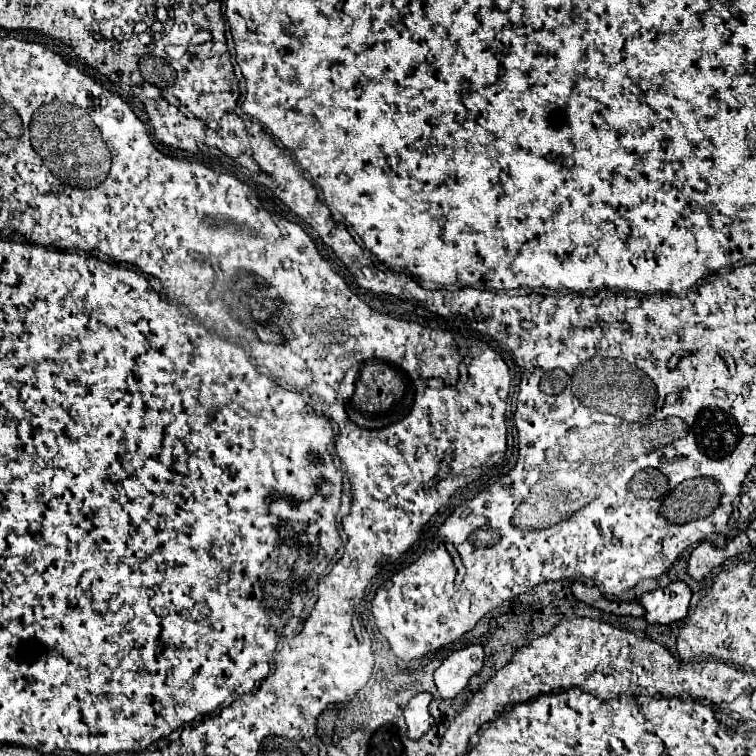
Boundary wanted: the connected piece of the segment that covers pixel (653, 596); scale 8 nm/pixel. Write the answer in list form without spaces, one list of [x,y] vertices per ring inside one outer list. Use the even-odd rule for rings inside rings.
[[[676,580],[664,588],[642,594],[640,604],[646,608],[646,620],[652,624],[672,624],[688,614],[692,590],[686,582]]]

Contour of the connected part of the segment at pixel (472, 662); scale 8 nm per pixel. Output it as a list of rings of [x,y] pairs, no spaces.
[[[478,644],[456,650],[450,656],[446,656],[444,662],[434,672],[434,682],[438,686],[440,696],[448,700],[460,694],[466,688],[468,680],[482,668],[482,662],[484,650]]]

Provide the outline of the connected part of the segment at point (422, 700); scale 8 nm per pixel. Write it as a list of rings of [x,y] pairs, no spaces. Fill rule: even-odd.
[[[422,692],[416,694],[404,708],[404,718],[408,724],[408,738],[418,740],[426,730],[430,730],[432,726],[432,716],[430,716],[430,700],[432,694],[430,692]]]

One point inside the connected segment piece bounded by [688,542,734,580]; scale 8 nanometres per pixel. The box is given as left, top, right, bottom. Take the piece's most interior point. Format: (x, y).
(705, 556)

